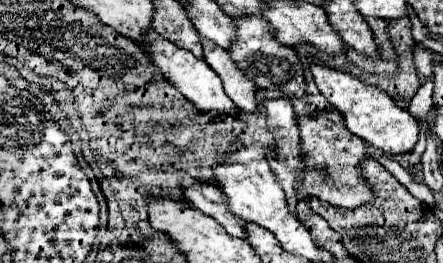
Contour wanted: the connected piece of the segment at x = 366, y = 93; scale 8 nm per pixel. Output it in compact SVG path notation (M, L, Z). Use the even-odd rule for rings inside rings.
M309 60L309 62L311 62L311 72L313 72L319 92L329 100L329 104L335 110L339 110L339 114L343 114L345 126L351 130L351 134L363 138L365 142L369 142L371 146L375 146L377 150L381 150L385 154L411 152L411 148L419 140L421 126L407 110L401 110L383 90L379 90L343 70L329 68L315 60Z

